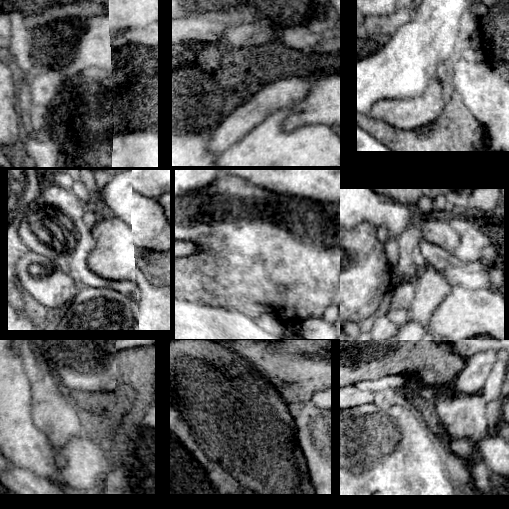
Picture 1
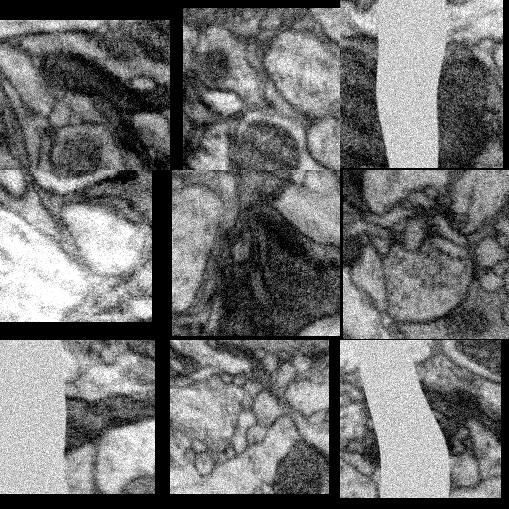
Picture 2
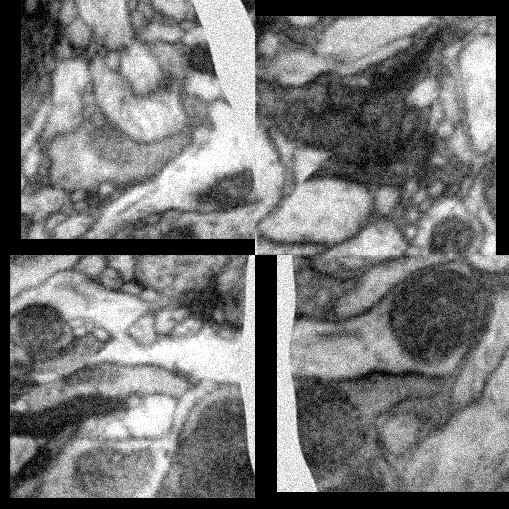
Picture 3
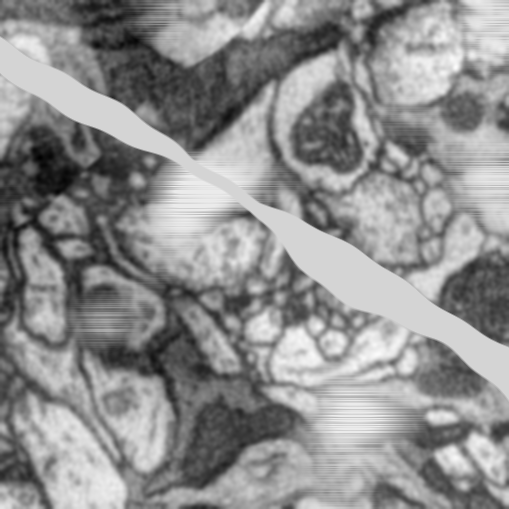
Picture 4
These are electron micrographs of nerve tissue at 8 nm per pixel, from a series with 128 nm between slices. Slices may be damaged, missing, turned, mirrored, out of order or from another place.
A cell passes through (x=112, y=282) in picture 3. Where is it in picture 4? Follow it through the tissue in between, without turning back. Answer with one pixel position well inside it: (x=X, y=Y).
(x=429, y=252)

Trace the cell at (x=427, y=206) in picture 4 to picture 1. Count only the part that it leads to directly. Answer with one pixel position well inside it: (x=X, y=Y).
(x=431, y=289)

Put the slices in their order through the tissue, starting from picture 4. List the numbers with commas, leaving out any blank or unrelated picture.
4, 2, 3, 1

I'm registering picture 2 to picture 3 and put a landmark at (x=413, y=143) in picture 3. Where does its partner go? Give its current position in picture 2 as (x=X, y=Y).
(x=242, y=295)

